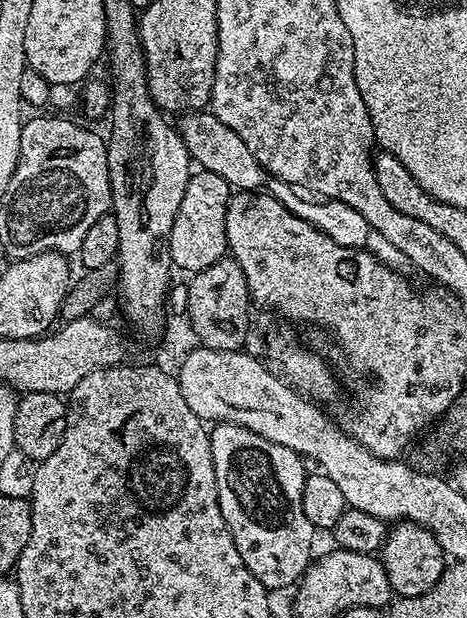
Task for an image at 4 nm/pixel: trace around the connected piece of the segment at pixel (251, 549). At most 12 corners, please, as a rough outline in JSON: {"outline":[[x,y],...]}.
{"outline":[[246,427],[209,431],[219,509],[276,593],[315,555],[306,460]]}

